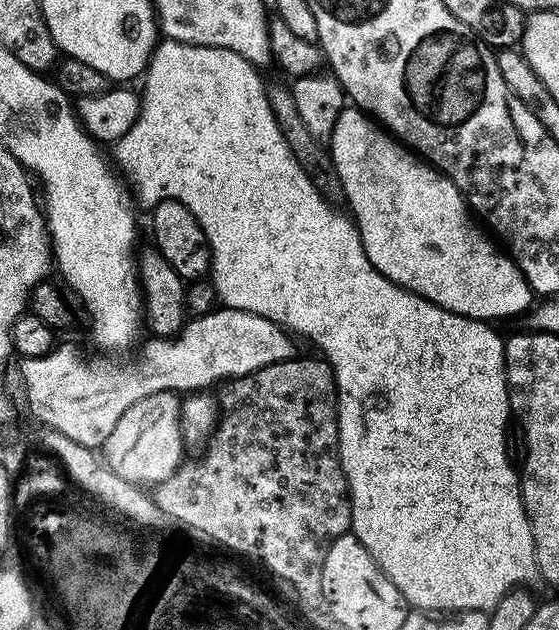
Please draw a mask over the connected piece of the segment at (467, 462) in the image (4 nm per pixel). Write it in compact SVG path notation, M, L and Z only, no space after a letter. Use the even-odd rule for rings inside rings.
M163 38L155 46L154 54L151 55L149 64L144 72L146 84L140 87L140 98L142 101L140 113L136 117L132 129L128 129L128 133L124 133L124 137L120 137L118 142L113 144L113 162L116 164L117 170L128 180L129 186L136 192L136 199L139 204L147 203L147 208L153 209L158 203L163 203L165 199L175 199L176 201L180 201L180 205L184 205L190 210L192 217L196 217L196 221L200 221L200 229L204 229L204 237L210 245L210 271L212 272L215 293L217 298L225 306L247 311L248 313L256 313L260 317L268 317L268 321L280 324L283 329L290 332L291 335L297 337L299 340L307 339L308 342L315 343L323 351L319 352L324 356L326 362L329 363L330 368L334 370L334 380L338 386L338 456L342 458L342 471L346 475L346 486L350 488L350 522L352 524L352 533L364 545L364 549L368 549L368 553L372 553L376 565L380 565L380 569L389 577L392 585L396 585L396 589L400 589L400 593L406 598L407 604L411 608L427 613L461 613L464 611L494 607L500 601L500 597L507 595L516 586L529 584L529 579L532 577L535 578L538 575L538 562L536 561L536 553L534 552L534 538L532 537L530 522L526 516L526 506L522 500L520 475L510 458L510 454L506 451L506 428L511 422L512 412L510 410L508 389L506 388L506 344L503 336L498 336L490 328L493 326L489 322L457 315L440 305L436 305L432 301L428 301L422 295L417 295L414 291L405 291L403 287L396 286L391 279L384 277L374 268L372 261L366 255L366 250L362 244L362 236L358 234L355 220L349 214L346 214L347 216L341 215L338 212L339 208L330 204L316 189L316 185L312 185L312 181L304 173L304 169L296 161L296 157L292 157L292 149L288 149L288 141L284 141L284 133L280 133L280 125L276 125L276 117L272 113L270 103L266 100L266 87L258 75L261 75L259 68L255 67L254 64L247 61L244 57L240 57L240 53L236 53L232 49L192 45L191 43L181 43L175 39Z

